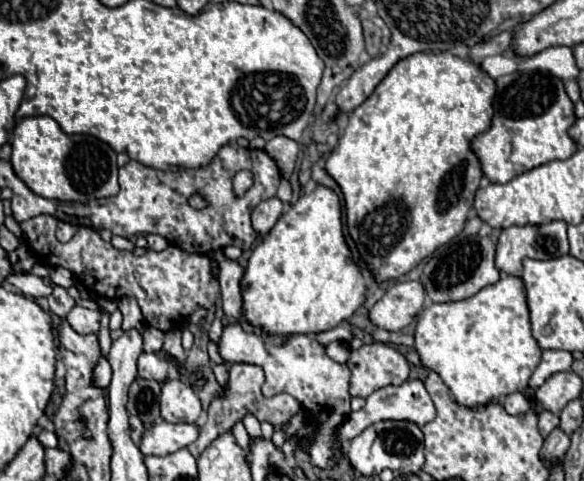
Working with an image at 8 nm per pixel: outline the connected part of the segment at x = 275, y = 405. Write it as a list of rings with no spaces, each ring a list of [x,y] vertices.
[[[232,364],[230,378],[226,382],[224,394],[212,398],[210,408],[208,408],[208,418],[206,418],[206,424],[202,426],[202,430],[200,430],[200,436],[198,436],[196,442],[192,442],[188,446],[188,450],[192,452],[194,458],[198,458],[202,454],[202,450],[206,446],[210,446],[218,436],[230,432],[238,422],[242,422],[246,414],[254,414],[260,422],[270,422],[274,426],[274,430],[280,430],[282,426],[290,424],[292,416],[300,410],[298,400],[294,400],[287,393],[280,393],[278,396],[266,398],[262,394],[262,390],[260,390],[262,384],[264,384],[264,372],[262,372],[262,368],[258,368],[254,364]]]

